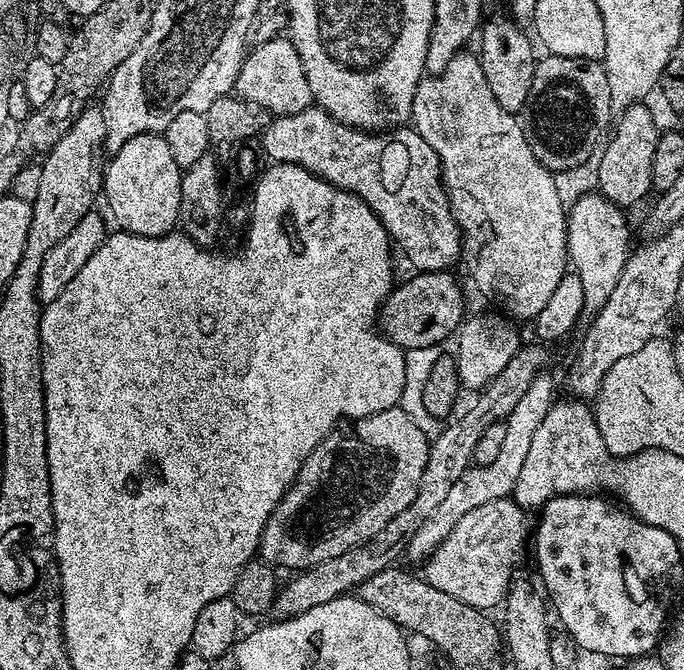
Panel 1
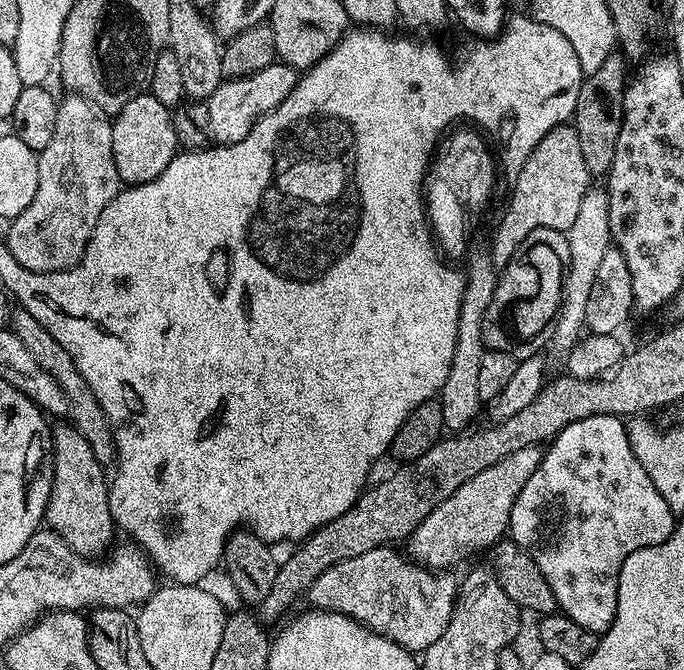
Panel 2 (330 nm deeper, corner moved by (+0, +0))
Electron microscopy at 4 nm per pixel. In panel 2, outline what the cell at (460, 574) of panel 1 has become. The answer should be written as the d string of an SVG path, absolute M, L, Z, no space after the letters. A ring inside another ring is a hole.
M392 546L366 550L366 554L358 554L358 558L346 558L330 570L318 574L318 578L308 588L306 600L316 610L331 610L341 612L354 618L359 624L365 624L378 634L398 642L413 654L423 654L427 648L434 646L438 638L442 638L442 630L452 617L456 605L457 577L452 577L444 570L433 570L424 567L419 562L413 562L403 551L395 552Z

